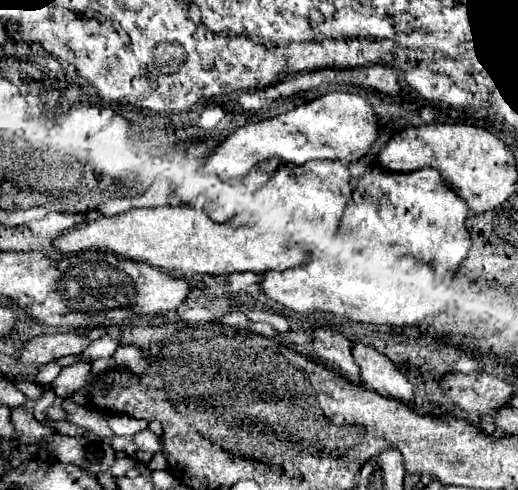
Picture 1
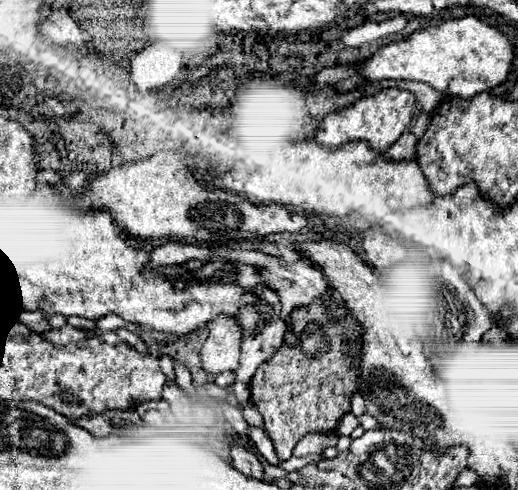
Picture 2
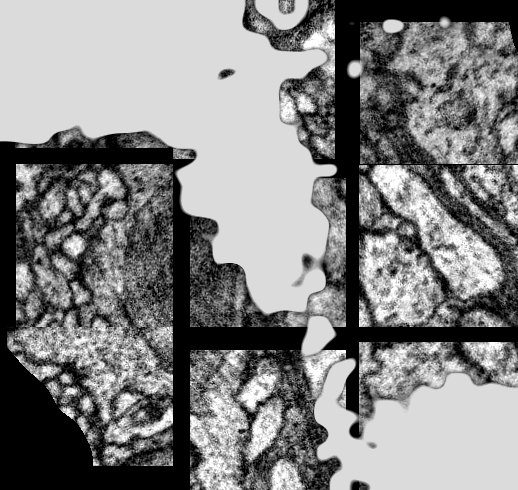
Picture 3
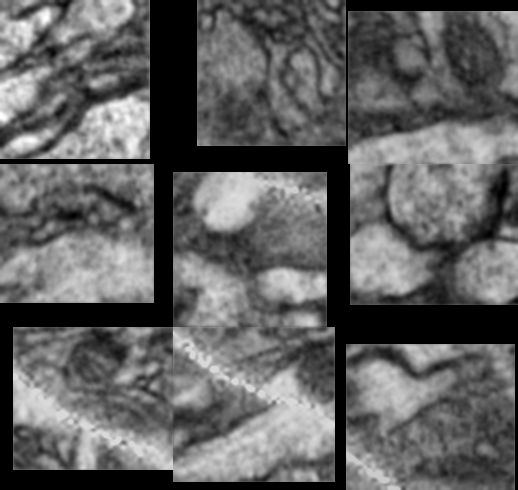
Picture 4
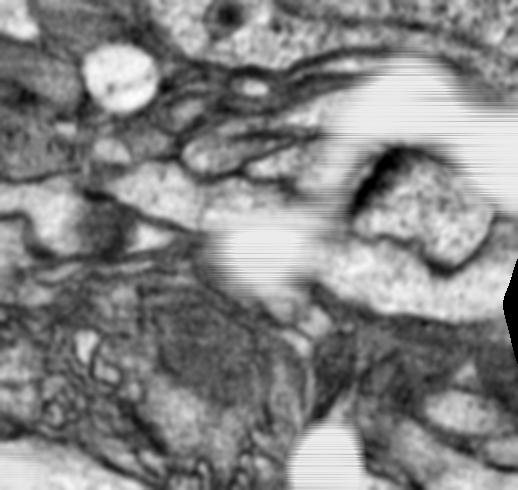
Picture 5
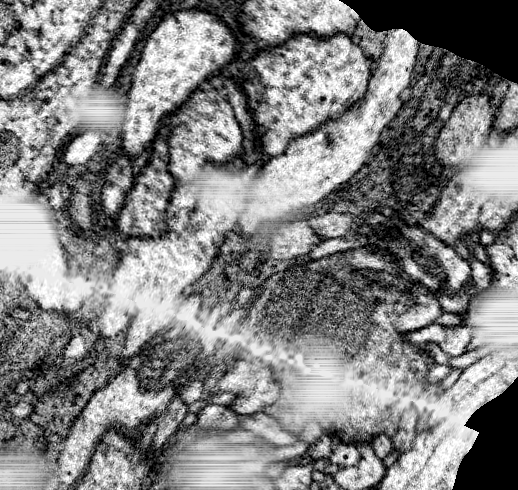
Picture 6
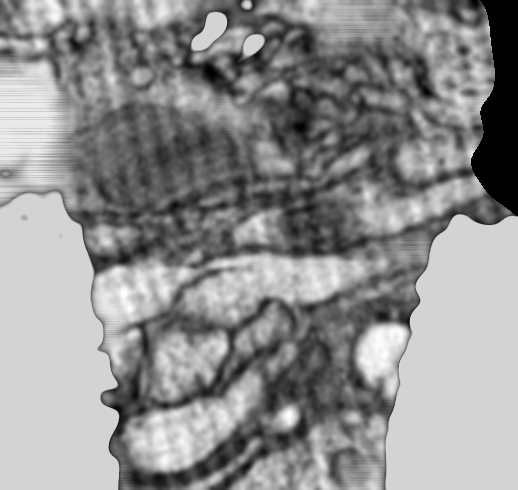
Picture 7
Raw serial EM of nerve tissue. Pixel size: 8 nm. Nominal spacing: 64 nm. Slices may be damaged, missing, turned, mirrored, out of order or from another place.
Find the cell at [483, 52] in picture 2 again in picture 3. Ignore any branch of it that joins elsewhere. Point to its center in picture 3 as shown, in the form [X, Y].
[467, 263]

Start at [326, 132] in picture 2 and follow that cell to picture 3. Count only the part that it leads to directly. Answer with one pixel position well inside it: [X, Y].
[395, 276]

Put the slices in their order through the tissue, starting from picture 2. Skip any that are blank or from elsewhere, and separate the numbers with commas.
2, 4, 5, 6, 7, 1, 3

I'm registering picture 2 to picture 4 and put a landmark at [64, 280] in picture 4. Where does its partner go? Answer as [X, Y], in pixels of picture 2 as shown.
[90, 269]

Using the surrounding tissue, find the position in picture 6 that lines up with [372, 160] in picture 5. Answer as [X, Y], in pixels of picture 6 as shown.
[229, 88]

